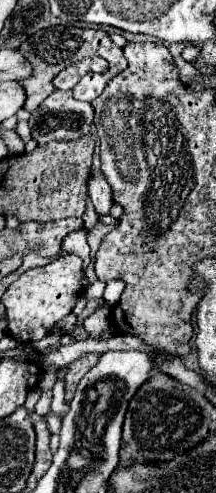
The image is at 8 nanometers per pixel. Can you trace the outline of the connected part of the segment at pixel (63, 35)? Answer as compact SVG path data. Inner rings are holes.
M52 26L46 30L40 30L38 34L30 36L26 42L20 44L18 52L32 64L34 72L28 78L18 80L18 84L24 88L26 92L26 102L24 102L24 110L32 112L36 110L36 106L40 106L40 102L44 102L44 98L54 90L52 86L52 78L64 70L66 66L72 66L76 62L80 62L82 58L88 56L100 56L104 60L110 62L110 72L112 76L118 74L120 70L124 70L126 66L126 58L122 56L122 48L114 46L112 40L108 38L108 34L104 30L94 30L94 28L76 28L76 26Z

